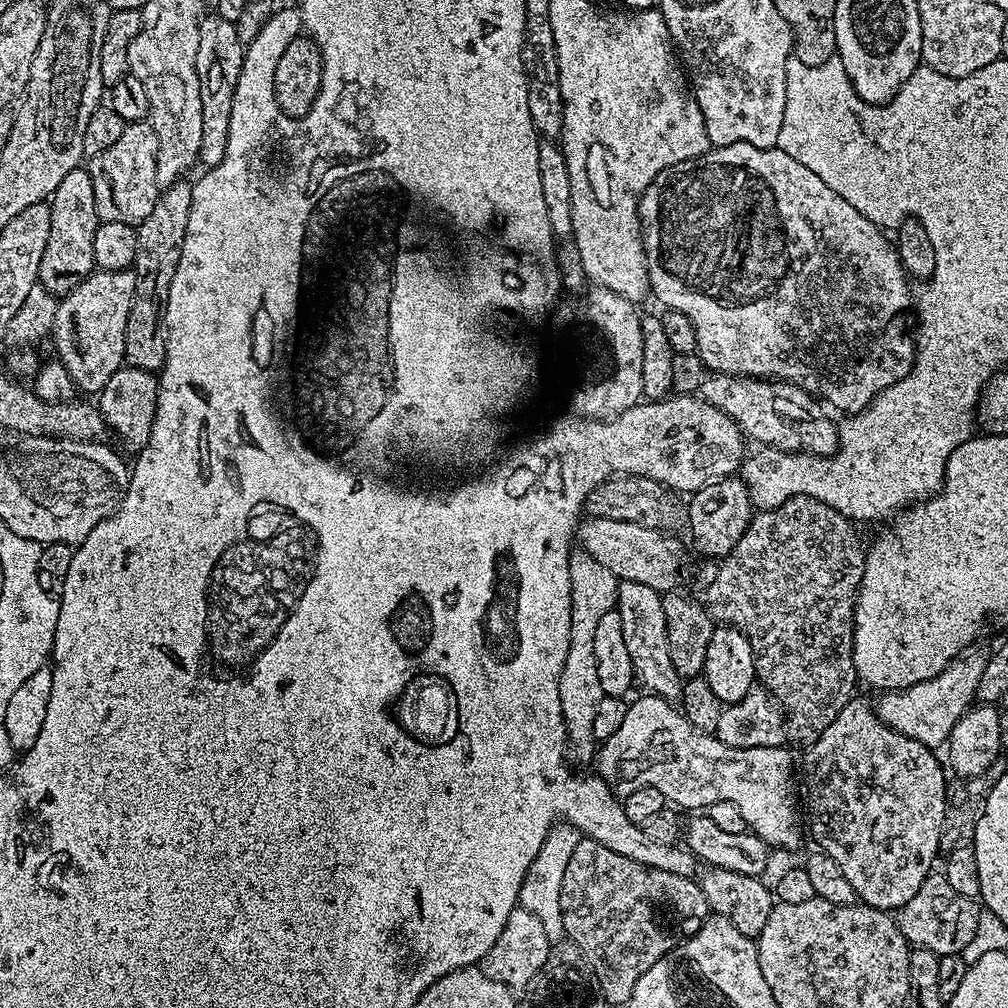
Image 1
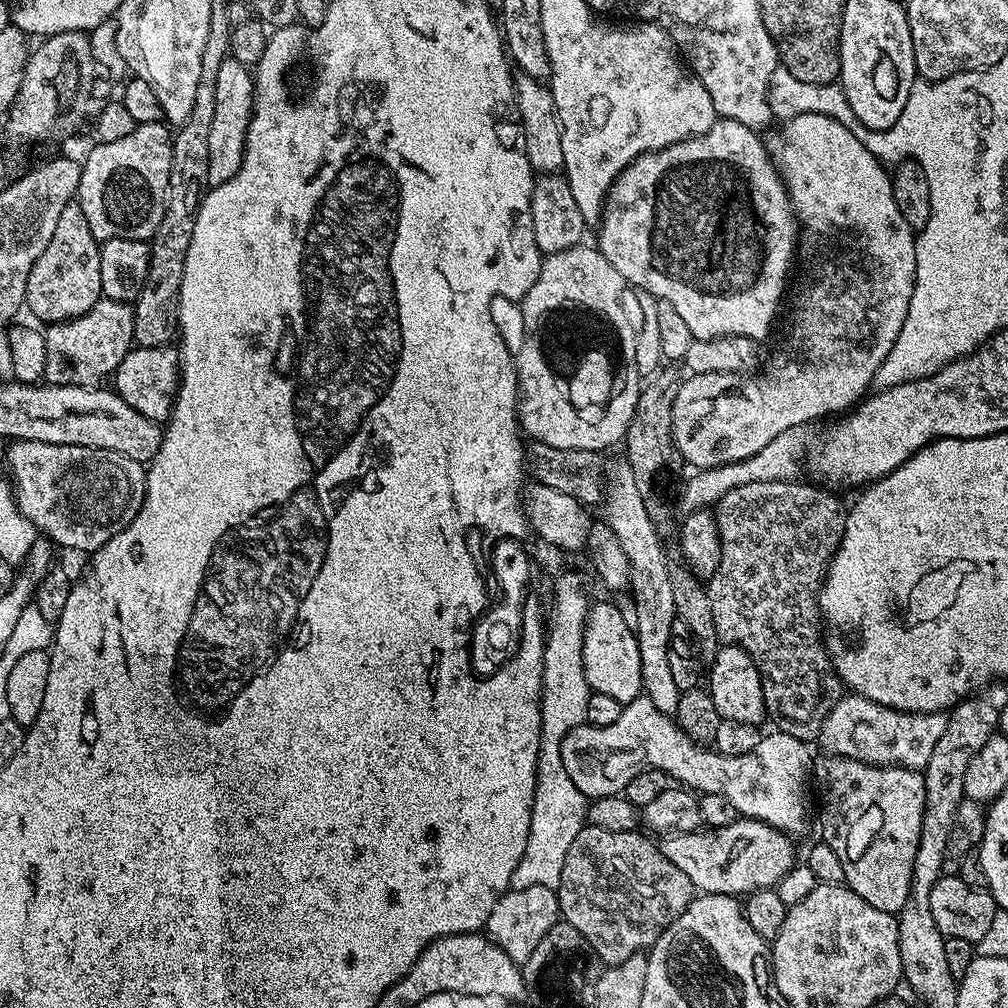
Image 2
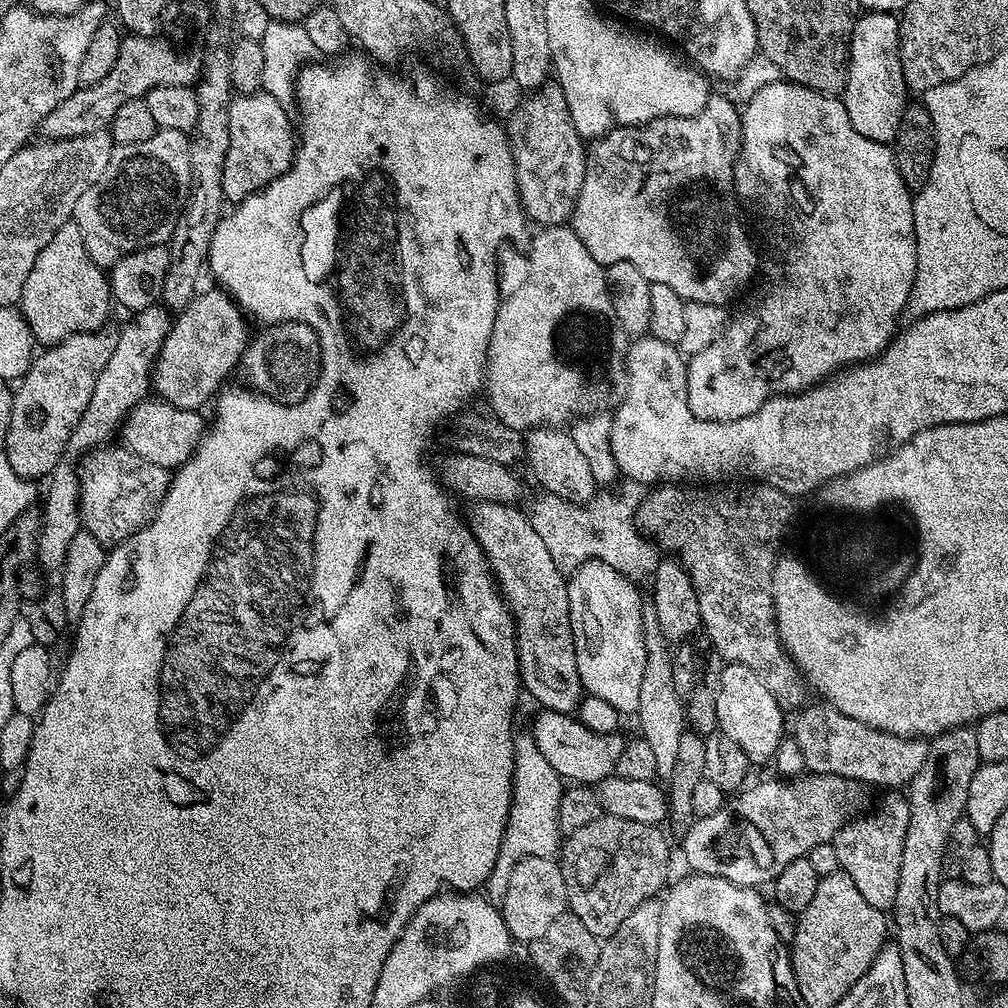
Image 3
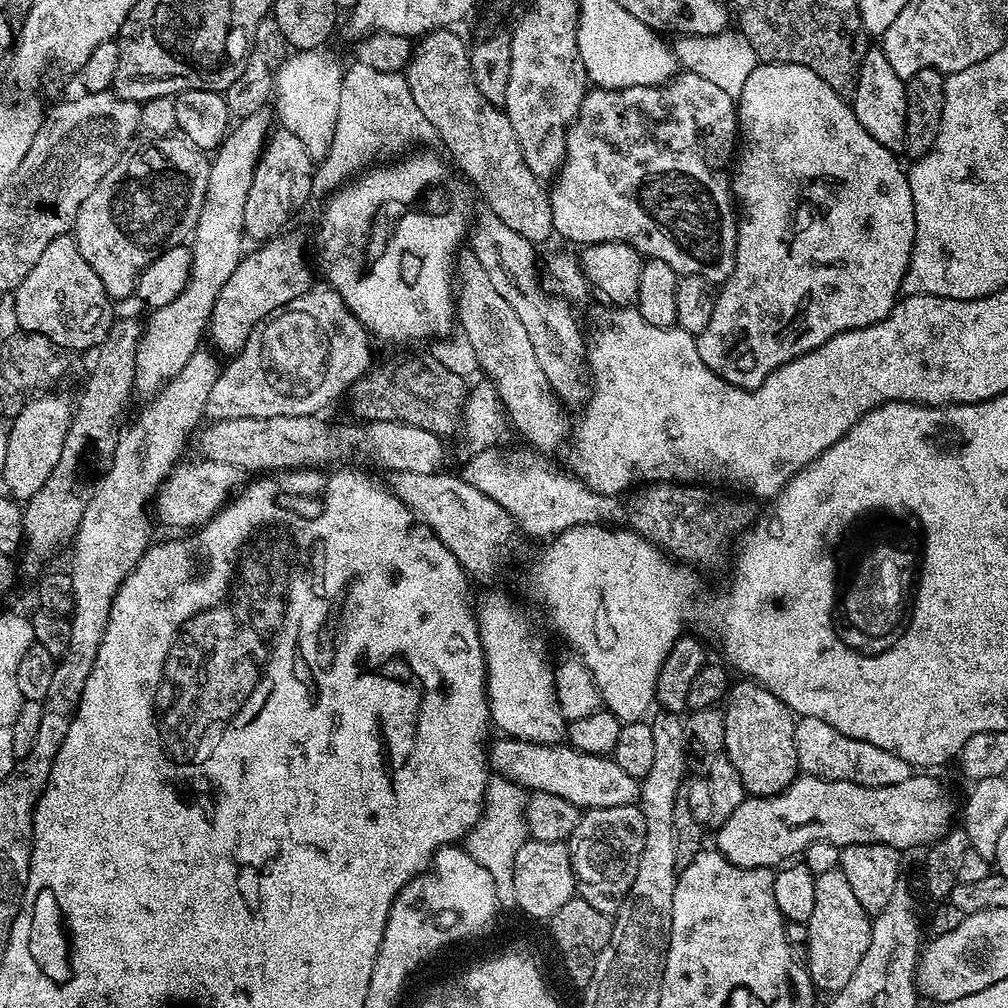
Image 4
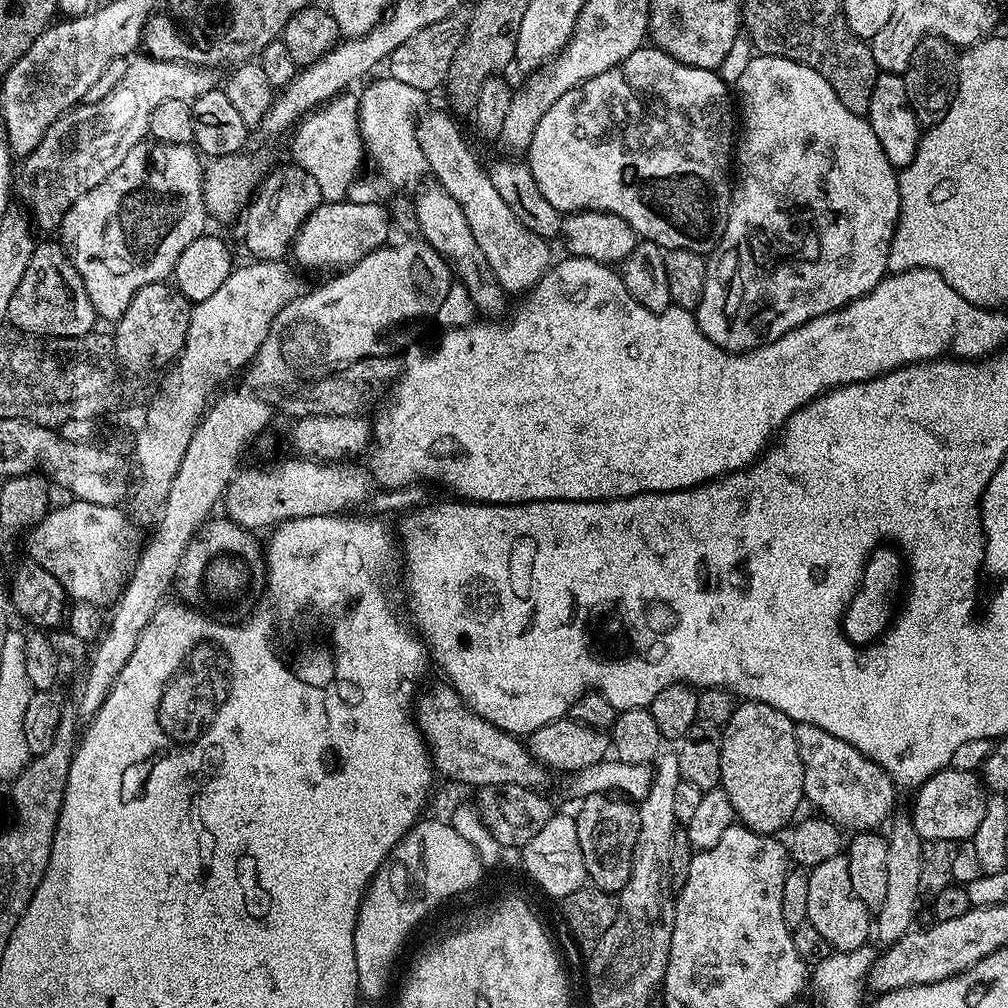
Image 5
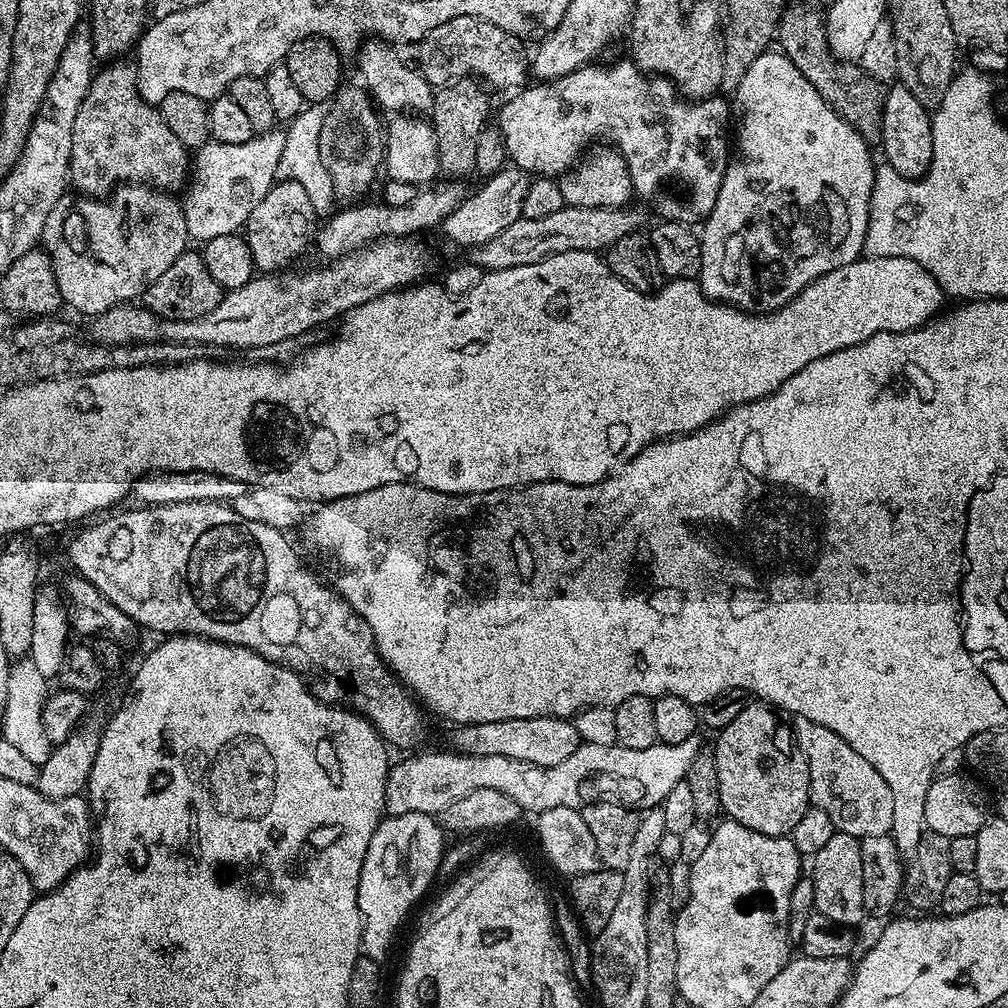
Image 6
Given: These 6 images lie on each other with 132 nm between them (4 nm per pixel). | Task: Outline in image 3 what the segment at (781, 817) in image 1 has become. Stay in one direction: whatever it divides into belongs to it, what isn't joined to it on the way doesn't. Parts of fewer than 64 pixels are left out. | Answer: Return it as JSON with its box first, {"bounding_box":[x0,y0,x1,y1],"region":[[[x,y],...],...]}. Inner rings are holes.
{"bounding_box":[530,710,626,786],"region":[[[540,710],[537,713],[536,721],[530,724],[530,730],[538,742],[538,750],[542,750],[542,755],[546,757],[546,762],[550,762],[554,766],[554,770],[558,770],[561,778],[568,782],[575,782],[580,786],[596,786],[599,785],[601,780],[615,773],[618,758],[622,758],[622,750],[626,743],[623,735],[594,734],[594,730],[582,726],[580,719],[567,712]]]}

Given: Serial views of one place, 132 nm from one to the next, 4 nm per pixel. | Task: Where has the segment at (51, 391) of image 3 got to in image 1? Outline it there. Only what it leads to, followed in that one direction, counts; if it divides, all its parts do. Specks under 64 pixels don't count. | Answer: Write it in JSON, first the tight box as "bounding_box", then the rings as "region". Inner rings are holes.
{"bounding_box":[50,270,135,393],"region":[[[93,270],[57,303],[50,341],[56,347],[55,359],[70,374],[81,393],[101,392],[124,364],[126,322],[130,318],[135,289],[135,271]]]}

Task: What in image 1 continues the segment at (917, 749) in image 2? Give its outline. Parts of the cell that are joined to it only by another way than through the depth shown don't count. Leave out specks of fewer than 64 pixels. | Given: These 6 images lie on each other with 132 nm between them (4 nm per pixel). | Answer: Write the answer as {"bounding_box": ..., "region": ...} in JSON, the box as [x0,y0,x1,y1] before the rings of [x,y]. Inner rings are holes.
{"bounding_box":[874,646,989,750],"region":[[[972,646],[963,654],[957,655],[951,664],[946,665],[934,678],[918,682],[909,688],[884,690],[874,700],[876,717],[883,724],[898,730],[898,734],[906,734],[906,738],[914,738],[914,742],[922,742],[933,750],[947,745],[948,735],[954,726],[976,700],[978,682],[982,679],[982,670],[986,670],[989,649]]]}

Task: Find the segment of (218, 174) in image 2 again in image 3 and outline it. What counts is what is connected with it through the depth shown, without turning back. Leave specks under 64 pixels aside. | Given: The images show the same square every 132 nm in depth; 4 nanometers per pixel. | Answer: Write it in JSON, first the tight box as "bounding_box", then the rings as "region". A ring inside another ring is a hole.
{"bounding_box":[222,91,298,202],"region":[[[266,91],[233,95],[230,114],[230,150],[226,150],[222,190],[228,202],[239,202],[265,188],[292,167],[298,147],[294,124],[288,121],[285,101]]]}

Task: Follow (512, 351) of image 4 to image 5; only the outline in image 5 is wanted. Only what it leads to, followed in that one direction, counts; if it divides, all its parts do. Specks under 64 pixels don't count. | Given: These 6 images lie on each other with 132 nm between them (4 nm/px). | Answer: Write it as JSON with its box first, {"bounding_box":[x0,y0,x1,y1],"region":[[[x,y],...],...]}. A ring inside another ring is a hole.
{"bounding_box":[414,186,506,318],"region":[[[431,186],[424,191],[416,202],[414,210],[416,222],[420,230],[419,235],[424,243],[431,245],[440,256],[448,261],[455,279],[464,285],[464,289],[470,294],[472,307],[477,313],[485,312],[485,317],[496,318],[501,315],[504,308],[506,293],[494,278],[482,250],[478,250],[478,242],[474,242],[474,234],[470,232],[470,226],[466,225],[466,216],[458,202],[446,194],[443,188]]]}

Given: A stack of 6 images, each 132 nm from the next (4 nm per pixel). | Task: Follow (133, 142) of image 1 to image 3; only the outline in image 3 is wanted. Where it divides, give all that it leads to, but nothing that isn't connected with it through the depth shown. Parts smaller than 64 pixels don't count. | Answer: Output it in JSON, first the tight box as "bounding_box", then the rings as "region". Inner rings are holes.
{"bounding_box":[72,130,192,270],"region":[[[157,130],[146,142],[134,142],[134,146],[113,147],[112,157],[98,182],[78,198],[72,211],[72,220],[82,230],[86,250],[100,268],[108,270],[129,252],[150,244],[167,245],[174,234],[174,226],[184,211],[188,188],[192,184],[190,170],[190,140],[178,130]]]}

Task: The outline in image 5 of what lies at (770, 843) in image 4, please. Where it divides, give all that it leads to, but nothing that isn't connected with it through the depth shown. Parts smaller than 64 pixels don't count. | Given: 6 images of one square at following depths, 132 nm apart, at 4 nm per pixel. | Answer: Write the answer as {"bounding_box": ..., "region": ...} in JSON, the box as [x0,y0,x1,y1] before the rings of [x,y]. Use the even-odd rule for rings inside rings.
{"bounding_box":[910,766,990,841],"region":[[[951,766],[942,772],[936,772],[925,784],[921,784],[915,789],[914,796],[916,801],[912,804],[910,819],[914,830],[923,841],[971,841],[972,835],[982,823],[982,814],[986,814],[986,806],[990,799],[985,785],[978,779],[976,772],[959,772],[957,768]]]}

